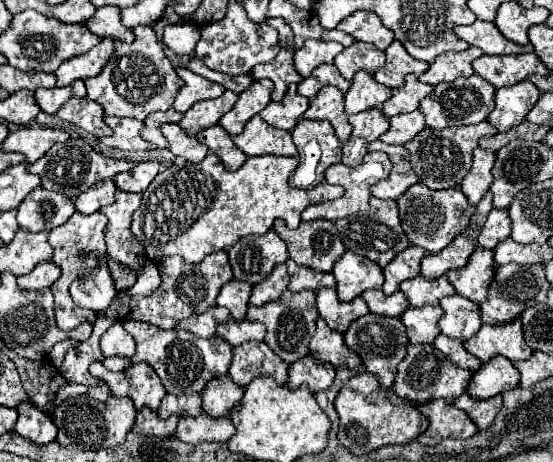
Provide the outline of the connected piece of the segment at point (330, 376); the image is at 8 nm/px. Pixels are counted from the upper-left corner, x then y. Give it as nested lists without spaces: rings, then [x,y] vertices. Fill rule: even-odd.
[[[306,355],[290,365],[288,369],[288,387],[296,389],[306,385],[312,393],[326,389],[334,381],[334,367],[326,361],[318,361],[312,355]]]

